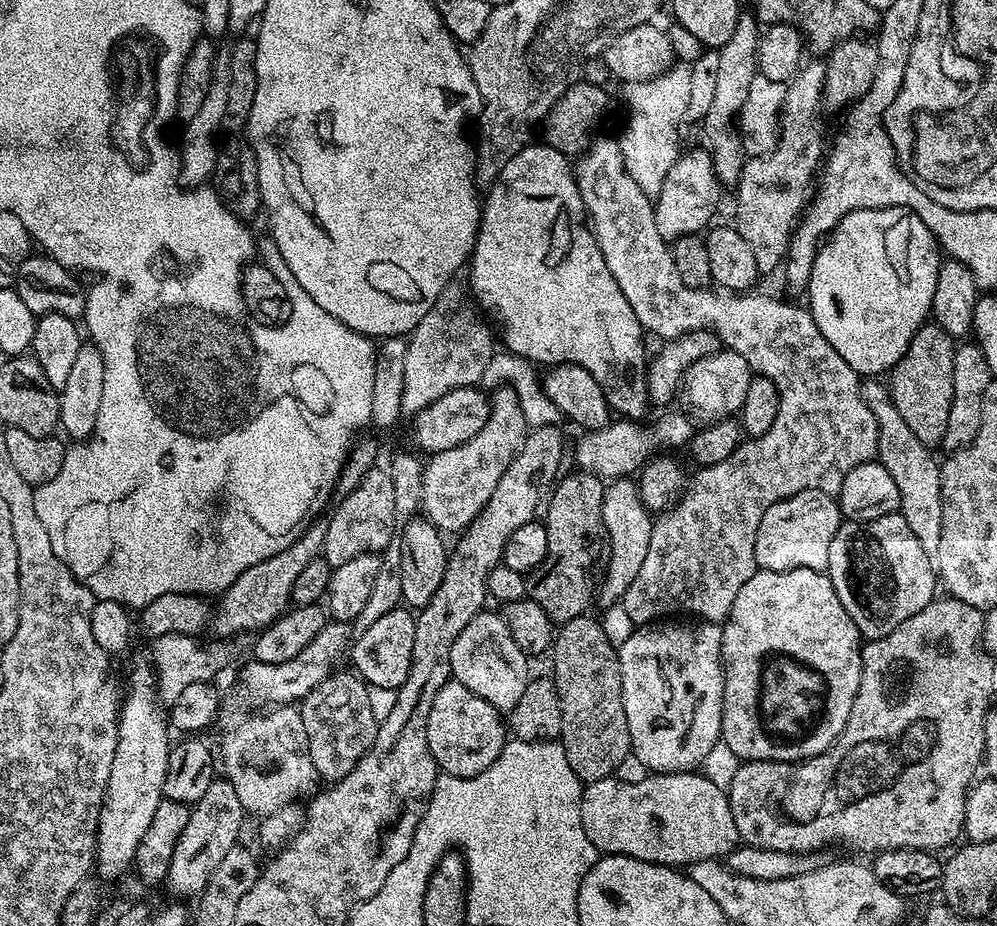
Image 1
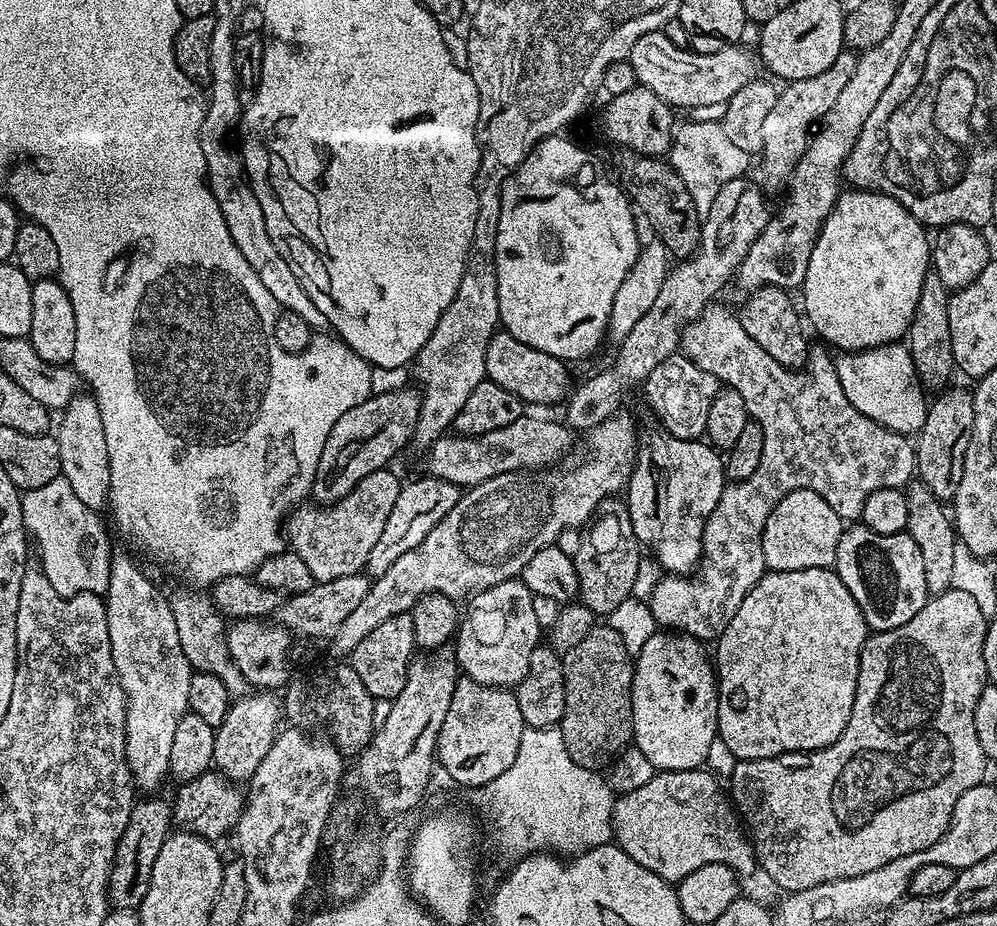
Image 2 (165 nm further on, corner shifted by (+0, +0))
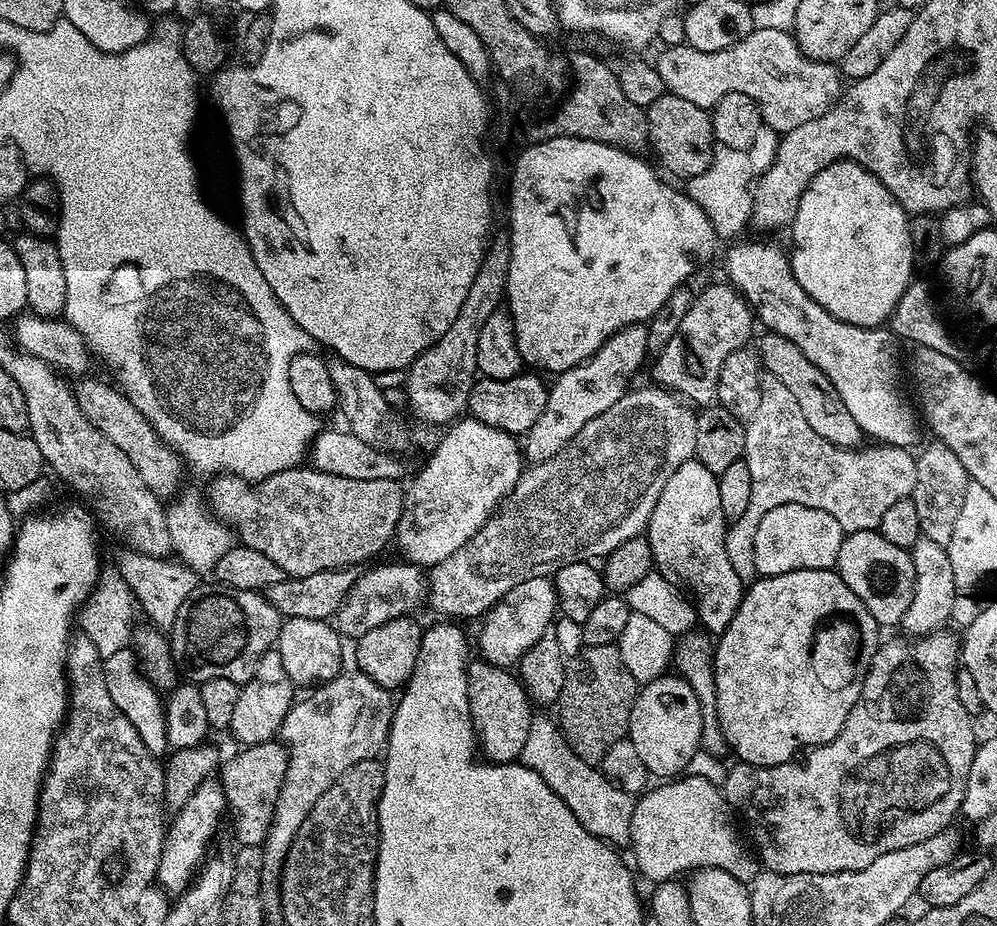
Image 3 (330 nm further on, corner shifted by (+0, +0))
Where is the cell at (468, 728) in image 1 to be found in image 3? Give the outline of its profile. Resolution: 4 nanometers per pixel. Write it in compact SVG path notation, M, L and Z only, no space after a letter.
M483 658L474 660L467 665L468 705L479 751L488 762L510 764L519 761L526 738L530 738L534 705L515 671L499 668Z

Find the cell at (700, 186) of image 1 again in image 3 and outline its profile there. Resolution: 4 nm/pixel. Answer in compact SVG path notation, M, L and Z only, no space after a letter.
M631 324L615 332L589 360L559 373L553 379L556 381L551 381L542 418L538 418L531 432L523 437L523 455L527 459L529 456L528 460L532 464L541 463L546 458L554 458L554 454L558 454L558 450L562 450L565 445L565 441L556 436L576 436L591 419L597 418L627 394L631 380L643 366L644 359L646 364L648 355L650 356L647 327L644 324Z

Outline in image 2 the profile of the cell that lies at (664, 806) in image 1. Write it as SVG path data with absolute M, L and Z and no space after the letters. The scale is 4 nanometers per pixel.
M699 768L690 771L658 772L646 786L619 795L613 801L612 829L615 843L629 854L640 866L671 884L677 884L699 866L725 864L736 872L739 879L746 880L756 874L756 852L743 823L731 804L729 797L719 786L719 779L711 772Z

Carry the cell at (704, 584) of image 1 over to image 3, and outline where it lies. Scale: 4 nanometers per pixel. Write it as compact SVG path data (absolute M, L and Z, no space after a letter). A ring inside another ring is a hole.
M761 375L758 410L754 410L751 423L764 425L760 432L748 430L744 434L742 459L750 470L750 506L746 506L742 518L727 525L724 534L730 566L734 566L734 574L742 581L757 579L754 534L758 522L762 522L770 510L783 504L801 504L826 510L846 534L871 532L879 529L886 510L890 510L894 502L902 502L912 495L918 470L916 456L909 449L886 444L863 450L839 448L826 442L826 438L818 438L806 418L802 418L794 394L790 394L778 378ZM780 424L784 424L784 428Z

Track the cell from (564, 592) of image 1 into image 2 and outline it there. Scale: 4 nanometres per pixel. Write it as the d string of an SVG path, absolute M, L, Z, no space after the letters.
M623 511L603 512L587 525L583 533L585 536L574 551L580 587L579 603L585 604L598 618L607 617L608 613L637 591L636 579L640 576L640 552L642 553L640 541L632 535L630 518Z

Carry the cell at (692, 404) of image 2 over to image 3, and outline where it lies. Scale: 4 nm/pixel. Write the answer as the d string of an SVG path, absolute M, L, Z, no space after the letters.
M659 386L651 387L629 389L629 392L614 402L614 405L604 410L597 418L591 419L576 436L571 437L565 443L564 448L558 450L558 454L554 454L554 458L546 458L541 463L525 467L521 471L518 482L511 488L507 496L501 500L492 517L482 526L482 530L478 530L464 546L454 550L454 554L450 554L450 558L431 565L426 576L426 600L428 604L429 602L432 603L433 610L440 615L437 617L455 618L460 622L465 622L464 620L470 619L471 616L483 617L493 604L497 604L507 592L514 590L514 586L518 586L518 582L526 582L526 578L534 578L536 575L548 570L544 568L552 570L561 564L592 562L595 561L595 556L607 558L615 548L622 546L622 542L641 535L642 529L654 510L654 502L658 502L658 494L662 494L662 486L666 486L666 478L670 478L670 474L674 474L674 470L678 470L678 466L682 466L684 462L693 459L700 446L700 433L697 430L695 411L692 412L689 409L691 407L683 404L671 391Z

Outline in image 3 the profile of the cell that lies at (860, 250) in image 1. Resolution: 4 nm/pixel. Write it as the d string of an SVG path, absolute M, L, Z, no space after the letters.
M835 160L830 166L822 168L820 173L809 182L807 190L802 194L795 216L791 217L792 250L790 249L790 259L793 276L801 284L802 290L814 302L820 303L834 318L840 319L844 323L853 324L856 327L881 327L891 317L892 311L898 306L898 302L902 298L902 294L914 279L914 273L912 273L914 253L912 251L912 235L908 229L909 223L909 213L905 212L903 206L892 197L890 190L886 190L886 186L882 186L882 182L874 174L870 174L860 164L854 163L853 160Z

